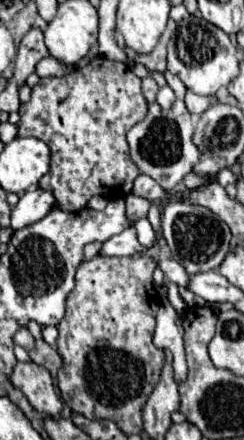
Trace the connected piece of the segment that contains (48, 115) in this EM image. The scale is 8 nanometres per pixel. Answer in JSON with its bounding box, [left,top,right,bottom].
[18,55,148,211]

